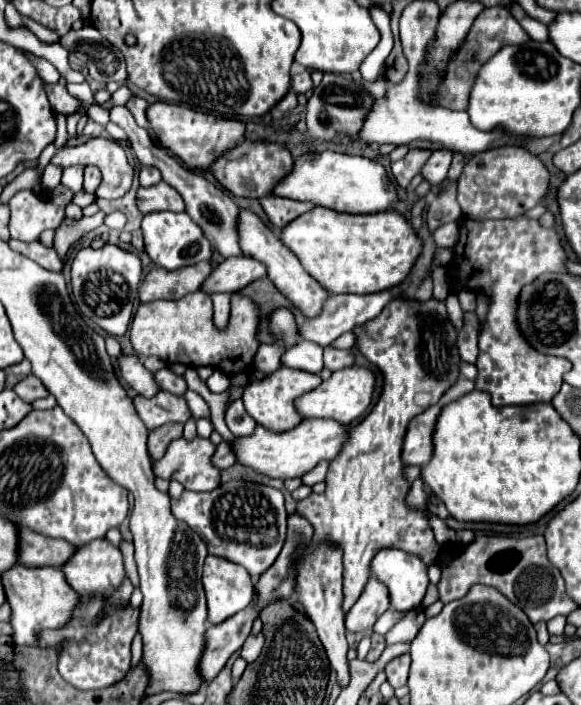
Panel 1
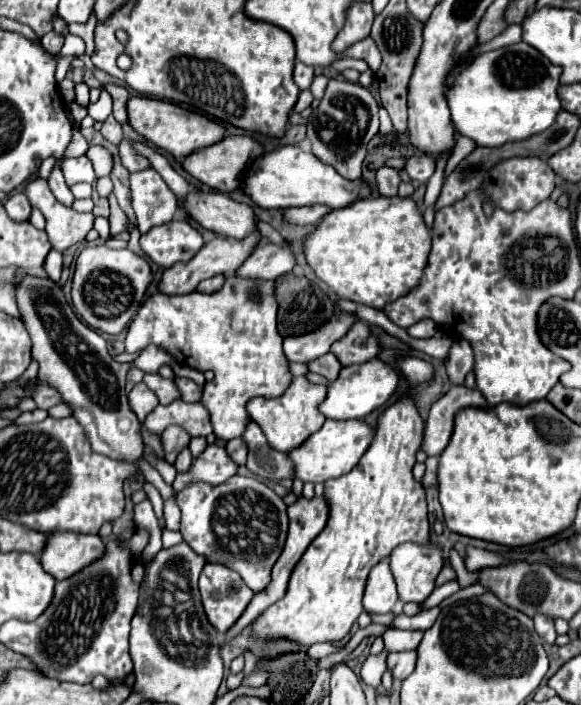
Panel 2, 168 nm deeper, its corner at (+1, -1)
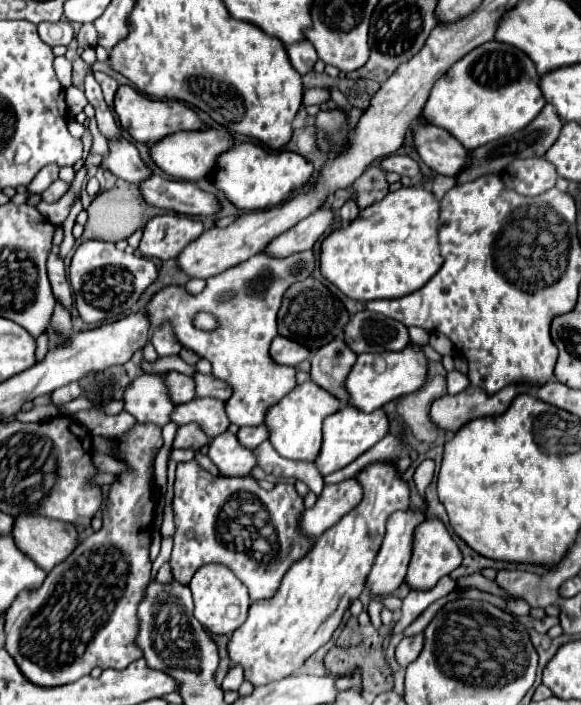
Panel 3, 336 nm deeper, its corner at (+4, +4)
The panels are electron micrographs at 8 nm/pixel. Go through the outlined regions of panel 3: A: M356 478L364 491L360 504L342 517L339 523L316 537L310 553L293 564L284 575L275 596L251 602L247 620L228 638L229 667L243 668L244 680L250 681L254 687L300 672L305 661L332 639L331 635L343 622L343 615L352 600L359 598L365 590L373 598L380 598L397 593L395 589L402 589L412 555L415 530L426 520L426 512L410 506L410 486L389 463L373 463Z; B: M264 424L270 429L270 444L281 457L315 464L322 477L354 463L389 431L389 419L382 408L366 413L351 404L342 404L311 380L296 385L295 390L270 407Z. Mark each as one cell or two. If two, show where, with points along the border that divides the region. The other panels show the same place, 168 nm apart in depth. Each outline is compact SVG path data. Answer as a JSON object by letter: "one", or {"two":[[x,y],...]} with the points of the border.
{"A":{"two":[[410,506],[395,510],[386,520],[384,537],[365,578],[366,589]]},"B":{"two":[[342,404],[337,412],[327,416],[321,424],[321,447],[314,463]]}}

